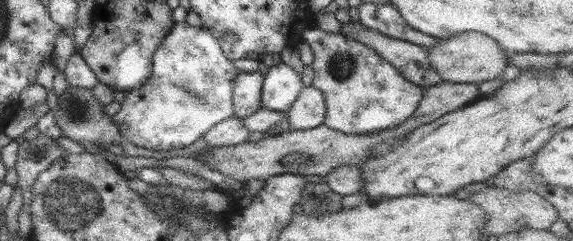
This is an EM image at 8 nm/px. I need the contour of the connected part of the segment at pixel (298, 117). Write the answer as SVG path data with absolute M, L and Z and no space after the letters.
M314 85L303 87L288 110L291 130L308 130L324 124L327 111L324 94Z

